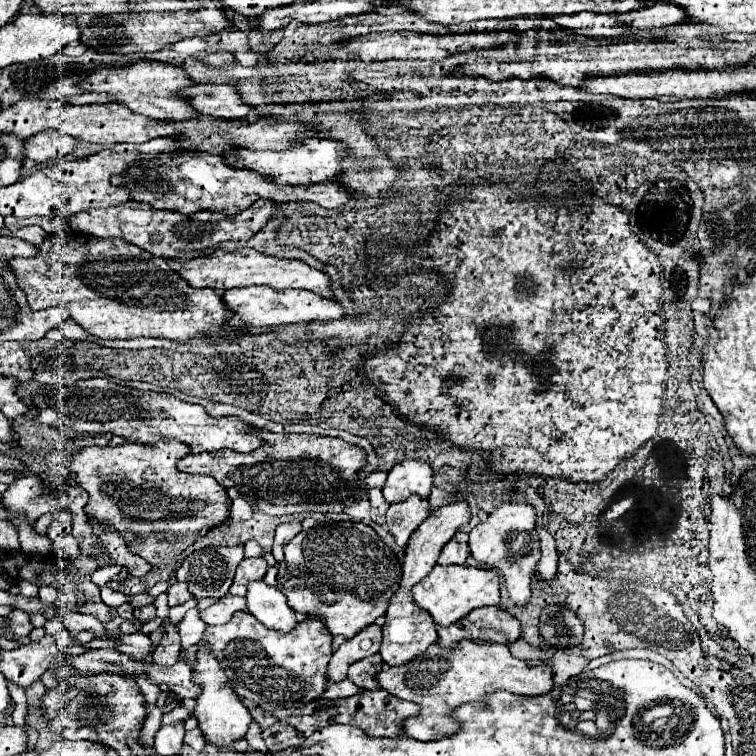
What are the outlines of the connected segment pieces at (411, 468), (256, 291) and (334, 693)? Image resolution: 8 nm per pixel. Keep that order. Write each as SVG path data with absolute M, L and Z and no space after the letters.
M405 460L389 470L387 482L383 486L383 496L389 504L403 502L411 494L429 498L431 486L433 486L431 466L419 460Z
M249 286L249 288L233 288L223 292L223 300L235 312L233 326L287 326L297 322L327 322L351 318L337 300L325 300L309 290L271 290L267 286Z
M345 680L345 682L329 682L327 684L327 690L321 694L321 698L347 698L347 696L353 696L361 692L361 688L357 688L351 680Z

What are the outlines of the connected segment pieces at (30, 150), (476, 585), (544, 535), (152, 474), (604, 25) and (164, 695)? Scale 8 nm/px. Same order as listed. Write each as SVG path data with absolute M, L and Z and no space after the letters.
M43 130L33 138L25 138L25 156L35 162L57 160L73 152L75 138L61 134L61 130Z
M441 566L435 568L413 586L413 600L421 610L427 610L437 626L449 626L469 614L473 608L499 604L499 574L495 570L471 568L471 566Z
M537 526L537 534L541 538L541 560L539 560L539 574L545 582L551 582L557 576L557 564L559 564L559 552L555 548L553 536Z
M161 440L157 444L127 442L123 446L105 446L105 448L89 446L83 448L79 454L69 456L67 470L75 474L81 488L89 492L85 512L91 518L95 518L103 528L115 528L121 534L131 532L133 536L139 538L147 538L157 532L189 534L221 526L223 522L229 520L229 506L231 506L227 490L215 478L201 474L185 474L177 470L177 462L189 454L191 454L189 446L177 440Z
M581 12L581 14L557 14L553 20L567 30L585 34L585 36L617 36L621 34L621 26L615 22L613 16L595 14L595 12Z
M165 690L165 692L161 692L159 698L157 698L157 706L159 706L163 712L171 712L175 706L179 706L177 700L179 700L179 698L177 698L173 692Z

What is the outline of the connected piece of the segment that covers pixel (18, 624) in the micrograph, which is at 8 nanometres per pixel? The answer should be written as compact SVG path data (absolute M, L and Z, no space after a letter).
M13 610L7 620L9 620L9 628L19 634L19 636L27 636L31 630L33 630L33 624L25 624L27 622L27 612L21 612L21 610Z

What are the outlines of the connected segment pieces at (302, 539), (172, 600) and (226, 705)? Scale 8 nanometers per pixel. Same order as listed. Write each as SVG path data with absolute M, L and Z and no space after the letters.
M315 522L285 546L285 564L279 566L277 588L287 596L287 602L295 612L323 618L331 636L353 638L387 612L389 600L399 588L399 580L401 562L371 526L363 522Z
M175 582L167 590L167 598L169 598L169 606L179 606L179 604L185 604L191 598L191 594L189 594L185 582Z
M201 648L197 654L197 664L193 666L193 680L203 686L201 696L197 698L195 706L195 718L199 720L199 730L203 732L207 744L213 744L217 748L233 748L233 744L241 738L245 738L249 724L253 722L247 706L241 702L241 698L231 690L225 672L213 658L213 654L207 648Z

